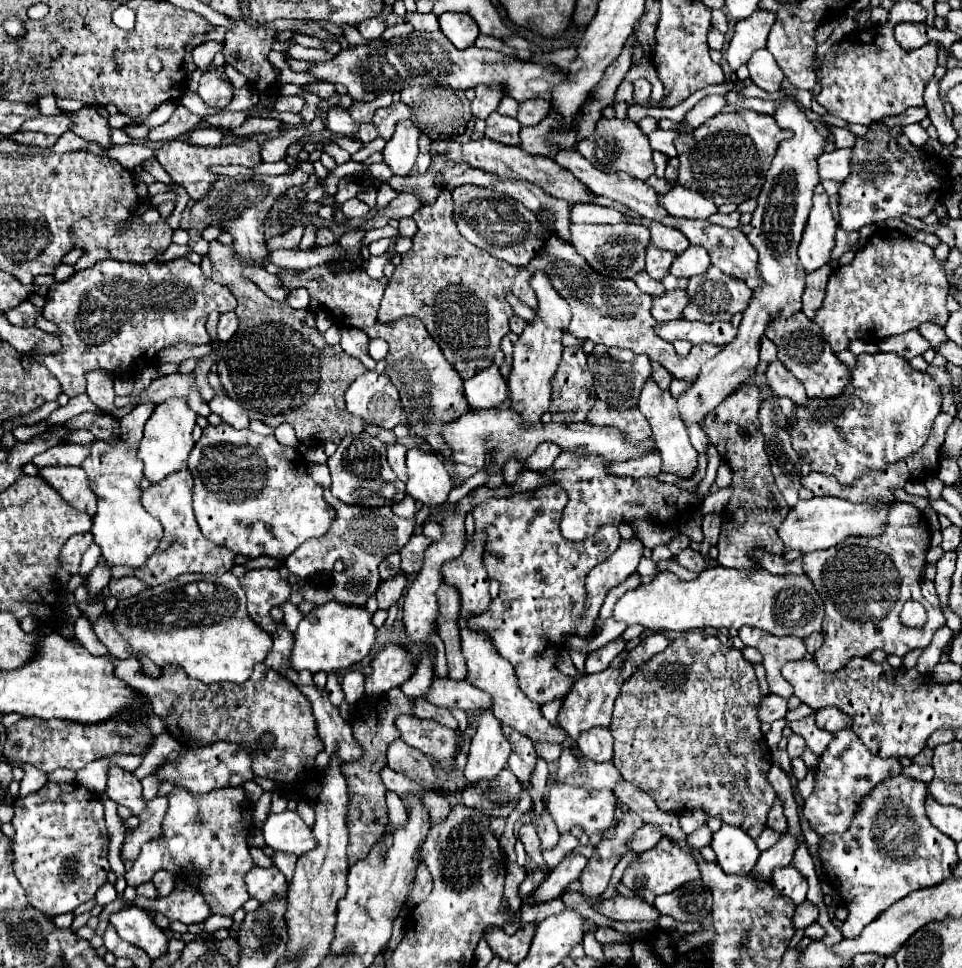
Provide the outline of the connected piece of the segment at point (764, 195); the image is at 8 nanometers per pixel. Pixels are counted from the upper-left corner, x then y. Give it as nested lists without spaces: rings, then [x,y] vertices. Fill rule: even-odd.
[[[789,96],[789,100],[781,102],[781,108],[777,110],[777,114],[773,116],[777,120],[777,124],[781,128],[789,128],[795,132],[795,136],[791,140],[781,142],[771,168],[767,172],[767,180],[765,186],[757,198],[757,208],[753,212],[753,220],[751,220],[751,232],[749,232],[749,242],[755,246],[755,250],[759,252],[759,278],[767,280],[767,288],[757,288],[753,290],[753,296],[749,300],[747,310],[743,312],[743,320],[739,324],[739,332],[733,338],[733,342],[729,342],[715,358],[711,358],[699,372],[699,378],[693,386],[689,386],[679,398],[677,398],[677,406],[679,406],[679,414],[681,420],[685,424],[697,424],[701,422],[707,414],[711,414],[729,394],[733,394],[733,390],[739,388],[739,384],[745,384],[753,374],[755,368],[759,364],[759,344],[761,344],[761,336],[765,334],[769,322],[773,322],[775,318],[789,318],[797,312],[801,312],[801,296],[805,290],[805,270],[801,270],[801,262],[797,258],[797,246],[803,234],[803,228],[807,224],[807,216],[811,212],[811,198],[813,198],[813,188],[819,184],[819,174],[817,174],[817,154],[823,154],[825,148],[825,138],[815,130],[815,126],[807,120],[807,116],[795,106],[795,102],[791,100],[793,96]]]

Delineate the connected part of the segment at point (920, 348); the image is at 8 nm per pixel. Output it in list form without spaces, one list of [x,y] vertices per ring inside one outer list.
[[[909,330],[901,336],[893,336],[893,338],[885,338],[879,344],[881,352],[895,352],[901,354],[905,360],[911,360],[919,354],[923,354],[925,350],[931,348],[931,344],[917,332],[917,330]]]

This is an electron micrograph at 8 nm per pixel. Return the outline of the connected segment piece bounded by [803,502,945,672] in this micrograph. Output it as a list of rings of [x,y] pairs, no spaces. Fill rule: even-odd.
[[[895,502],[893,510],[889,512],[889,530],[881,538],[867,540],[867,538],[849,538],[849,542],[835,546],[833,550],[825,552],[813,552],[803,556],[803,570],[817,586],[817,592],[821,594],[825,602],[825,620],[823,620],[823,646],[813,654],[815,664],[825,672],[835,672],[849,658],[853,656],[869,656],[873,650],[885,650],[887,654],[905,656],[907,652],[915,648],[927,648],[935,630],[939,630],[945,624],[945,616],[940,605],[933,606],[923,600],[921,588],[919,588],[919,570],[925,566],[925,554],[929,550],[929,524],[925,518],[921,518],[921,512],[915,506],[909,506],[907,502]],[[907,600],[924,602],[927,610],[927,622],[921,628],[909,628],[901,624],[899,612]]]

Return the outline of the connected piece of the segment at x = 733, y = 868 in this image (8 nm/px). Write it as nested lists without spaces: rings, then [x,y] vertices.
[[[725,824],[717,834],[713,834],[711,848],[717,854],[717,864],[723,868],[723,872],[739,876],[749,874],[761,854],[745,832]]]

